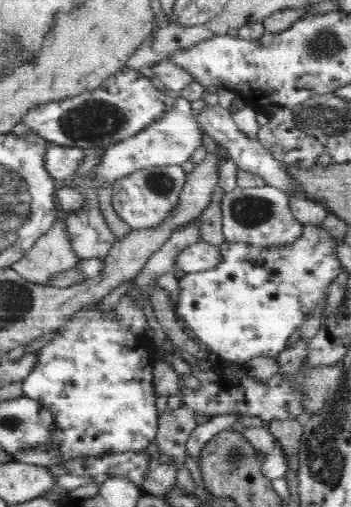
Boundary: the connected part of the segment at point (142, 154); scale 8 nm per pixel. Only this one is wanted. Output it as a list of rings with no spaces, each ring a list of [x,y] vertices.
[[[179,98],[179,113],[167,121],[167,125],[155,125],[151,133],[143,133],[143,137],[129,137],[126,141],[119,141],[119,144],[111,145],[105,149],[98,164],[95,165],[94,173],[91,173],[91,188],[95,190],[103,187],[111,188],[117,179],[123,179],[131,175],[133,171],[145,169],[145,167],[163,167],[163,165],[181,165],[189,161],[193,151],[201,145],[202,130],[197,119],[191,114],[191,102]]]

